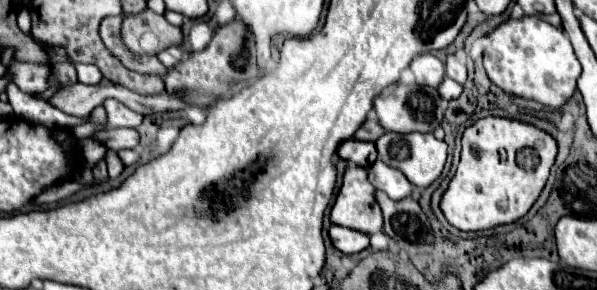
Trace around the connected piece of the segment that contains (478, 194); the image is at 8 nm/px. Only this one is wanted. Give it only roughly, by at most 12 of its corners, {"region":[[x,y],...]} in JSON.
{"region":[[498,116],[464,130],[442,212],[462,232],[522,218],[554,136]]}

